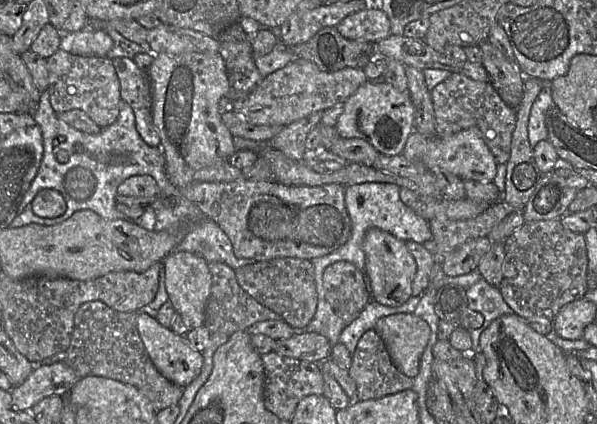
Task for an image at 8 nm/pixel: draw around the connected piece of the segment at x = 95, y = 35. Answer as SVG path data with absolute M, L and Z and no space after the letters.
M83 28L72 33L61 33L60 48L72 54L107 57L112 47L112 38L102 30Z

